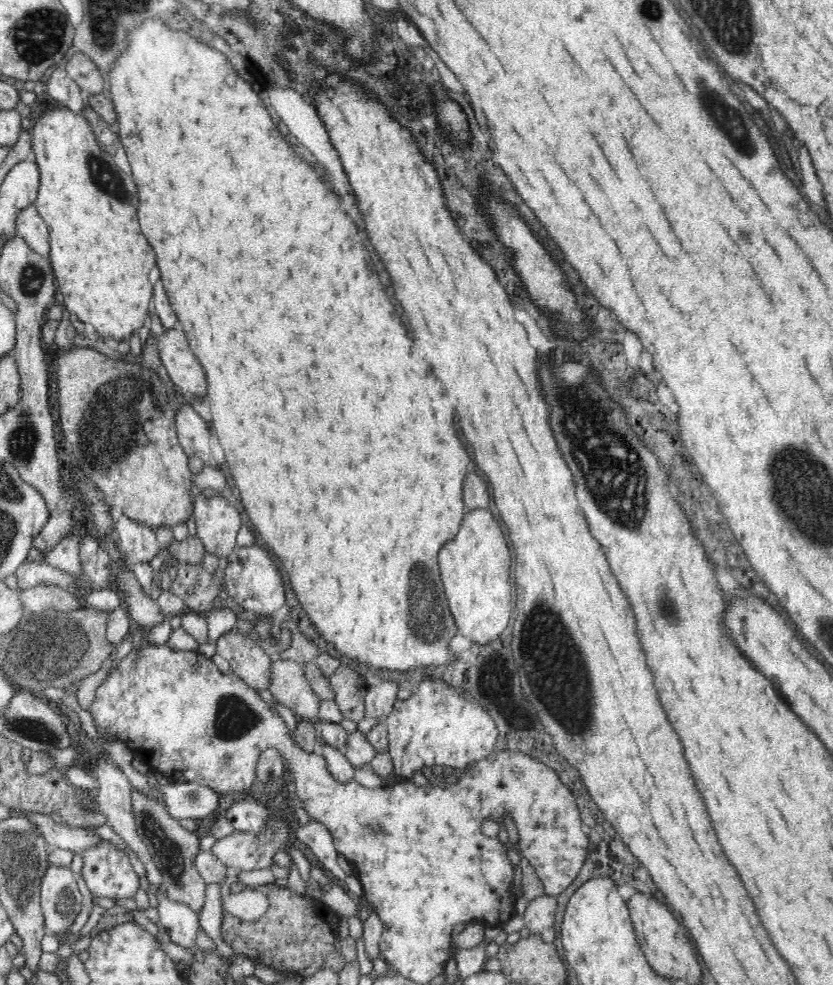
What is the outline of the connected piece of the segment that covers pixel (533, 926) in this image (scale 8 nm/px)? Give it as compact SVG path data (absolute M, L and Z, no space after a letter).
M540 895L528 902L524 912L525 927L530 932L540 934L553 928L556 915L556 897Z

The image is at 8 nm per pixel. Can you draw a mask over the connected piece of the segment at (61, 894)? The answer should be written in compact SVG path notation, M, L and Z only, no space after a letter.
M49 863L39 888L46 932L64 938L80 914L82 895L76 877L70 866L58 868Z

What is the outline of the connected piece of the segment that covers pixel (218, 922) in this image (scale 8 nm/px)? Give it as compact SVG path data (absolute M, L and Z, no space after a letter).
M206 884L205 901L199 912L199 925L213 942L223 940L223 913L220 884Z

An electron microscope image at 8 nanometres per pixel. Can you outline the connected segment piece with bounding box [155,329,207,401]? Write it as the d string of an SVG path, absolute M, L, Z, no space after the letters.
M168 329L164 334L159 336L155 342L158 348L159 358L162 360L162 365L164 365L164 368L168 371L168 375L175 386L181 388L183 395L193 401L198 401L198 396L201 398L202 395L206 395L207 379L204 368L202 364L196 360L196 356L192 354L184 332Z

